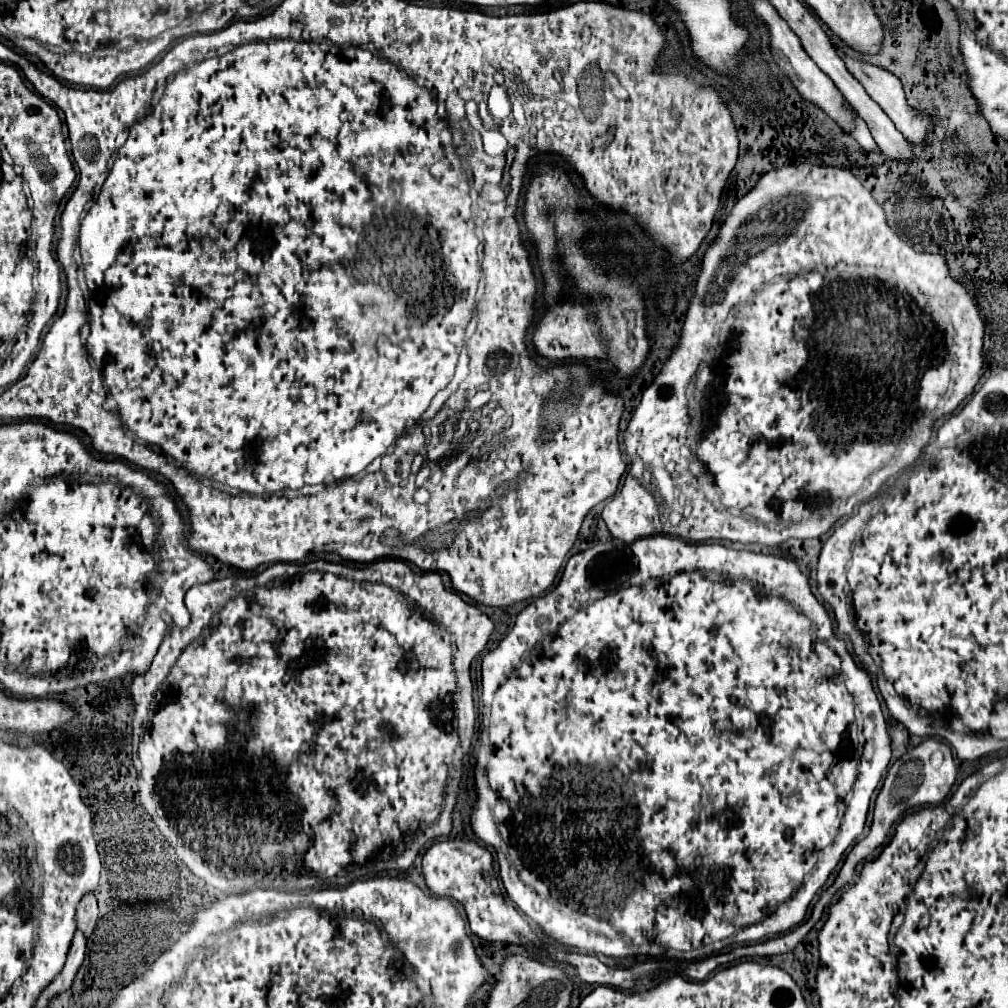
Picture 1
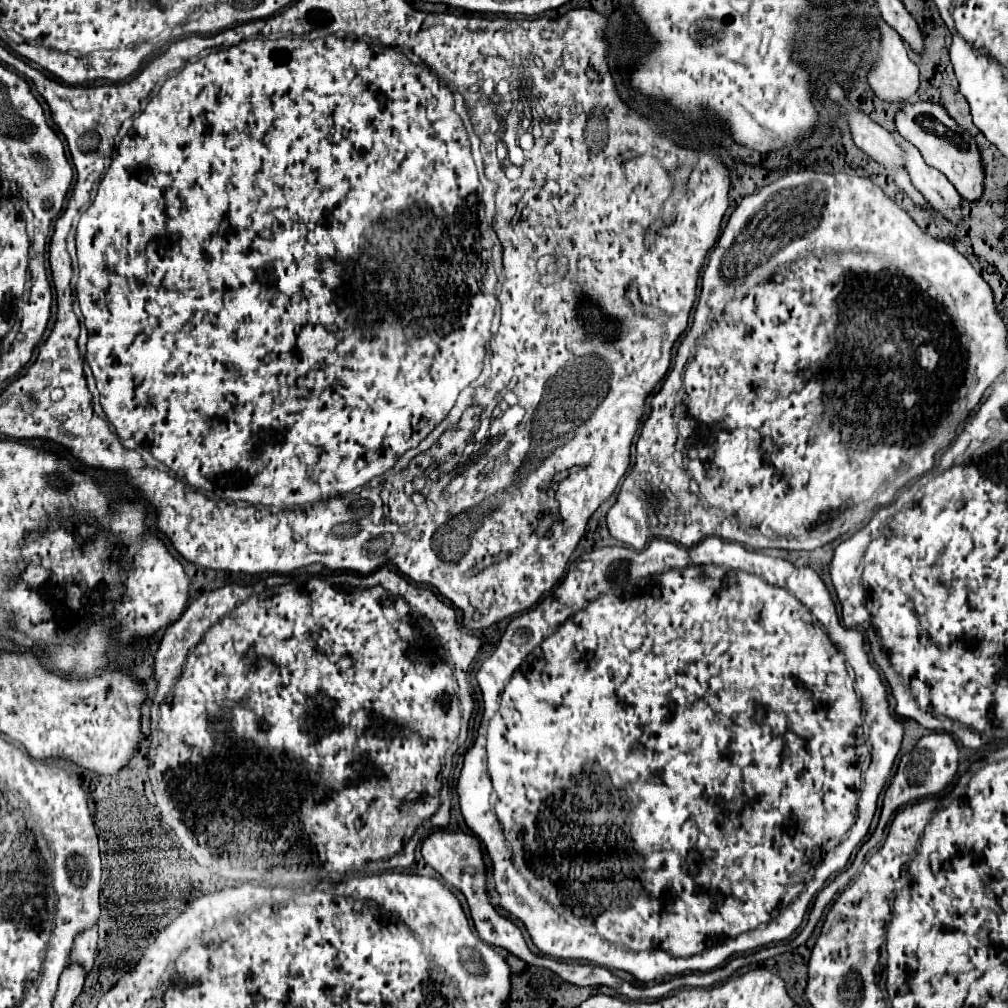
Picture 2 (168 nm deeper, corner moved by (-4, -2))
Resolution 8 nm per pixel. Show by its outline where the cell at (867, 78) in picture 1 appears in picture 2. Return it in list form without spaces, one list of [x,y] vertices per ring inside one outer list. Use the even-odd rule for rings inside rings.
[[[930,101],[902,105],[902,109],[896,113],[896,129],[922,153],[930,167],[942,171],[948,177],[948,181],[966,201],[978,201],[984,195],[984,163],[980,149],[976,147],[972,135],[962,129],[942,105]]]

